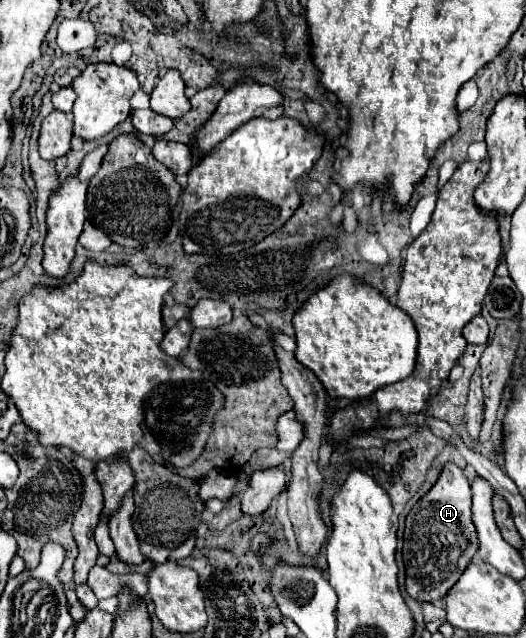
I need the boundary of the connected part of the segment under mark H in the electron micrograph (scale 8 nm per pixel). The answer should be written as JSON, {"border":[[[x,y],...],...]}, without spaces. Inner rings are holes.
{"border":[[[445,463],[437,483],[423,495],[407,515],[403,561],[407,569],[405,589],[417,601],[439,601],[463,575],[479,551],[477,527],[471,519],[471,487],[455,463]]]}

